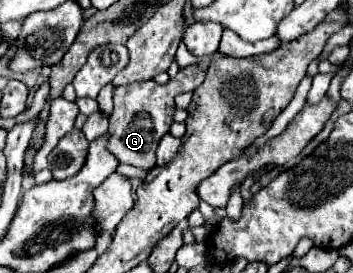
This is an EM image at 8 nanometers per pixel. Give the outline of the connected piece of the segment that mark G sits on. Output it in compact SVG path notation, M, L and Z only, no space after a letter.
M188 65L178 71L174 79L166 85L158 85L156 81L140 81L132 85L122 85L114 89L114 113L110 117L110 143L108 149L120 163L128 163L140 169L154 167L156 147L160 139L170 131L172 115L176 111L174 97L178 93L188 93L200 87L204 81L204 71L198 65Z

